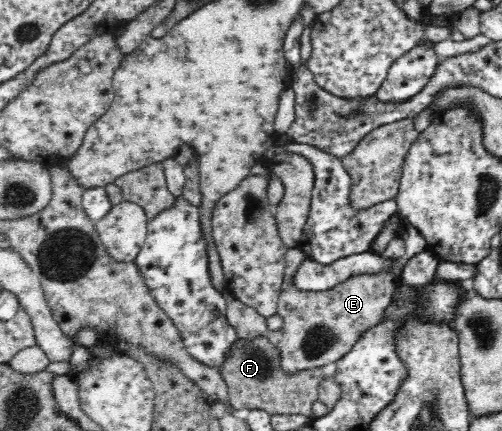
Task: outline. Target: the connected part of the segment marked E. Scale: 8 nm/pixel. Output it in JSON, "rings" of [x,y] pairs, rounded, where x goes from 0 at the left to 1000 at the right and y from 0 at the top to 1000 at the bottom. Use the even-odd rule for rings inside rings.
{"rings":[[[596,573],[576,575],[568,592],[570,647],[554,696],[552,724],[564,733],[564,759],[528,780],[558,828],[560,856],[574,870],[651,847],[679,833],[729,763],[763,740],[767,712],[799,659],[785,629],[701,640],[647,675],[596,675],[582,664],[580,643],[596,624],[608,587]]]}

